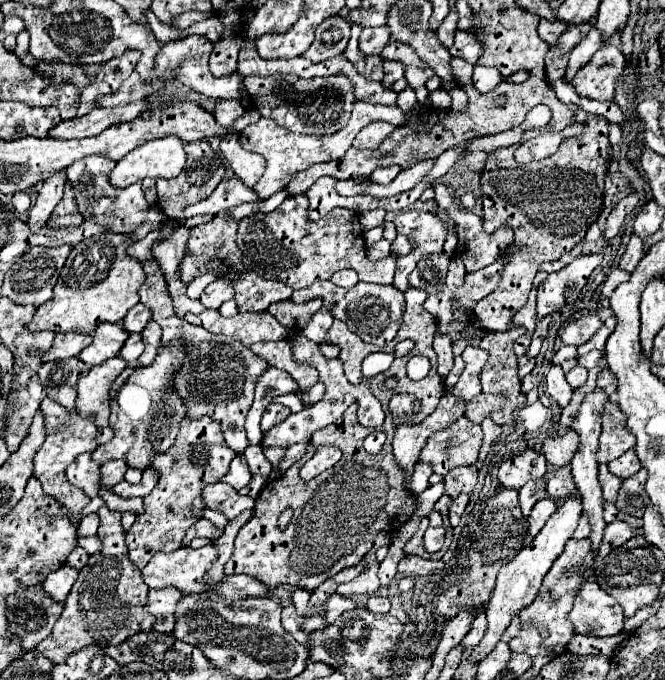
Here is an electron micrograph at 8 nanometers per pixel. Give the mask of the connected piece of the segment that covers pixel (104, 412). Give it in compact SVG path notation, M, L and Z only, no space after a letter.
M112 357L90 369L86 377L78 381L76 411L82 417L92 417L96 427L106 427L110 419L110 387L128 363L120 357Z

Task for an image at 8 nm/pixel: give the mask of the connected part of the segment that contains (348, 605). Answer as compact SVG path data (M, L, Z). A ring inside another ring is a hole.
M332 595L326 603L324 603L324 617L328 623L334 623L344 611L348 609L354 609L358 607L354 601L346 599L346 597L340 597L340 595Z

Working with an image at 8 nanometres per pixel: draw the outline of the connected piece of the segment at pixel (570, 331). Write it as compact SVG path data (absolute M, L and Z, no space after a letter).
M588 313L588 315L582 315L580 319L576 319L574 323L570 323L564 331L562 331L562 343L566 345L582 345L586 343L598 329L602 327L602 321L596 313Z

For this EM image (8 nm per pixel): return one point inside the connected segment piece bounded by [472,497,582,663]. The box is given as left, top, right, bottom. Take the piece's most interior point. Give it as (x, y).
(518, 582)

